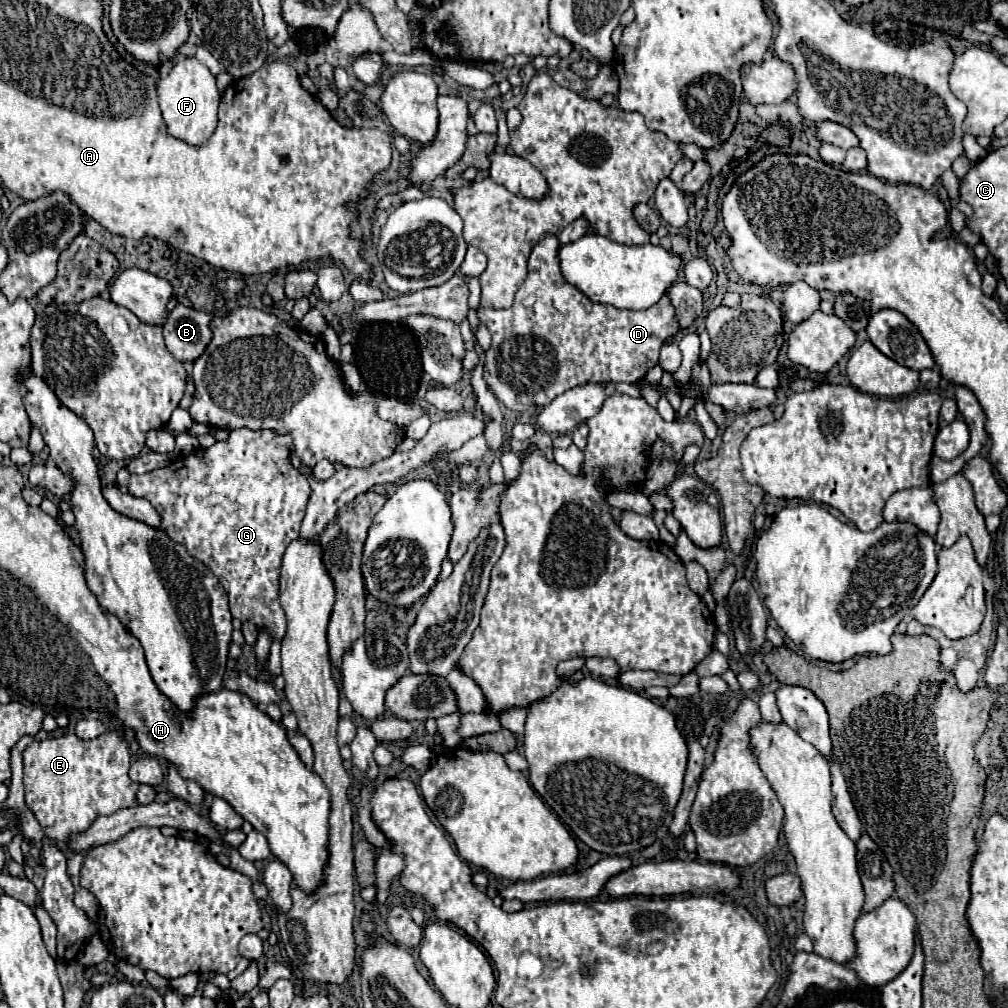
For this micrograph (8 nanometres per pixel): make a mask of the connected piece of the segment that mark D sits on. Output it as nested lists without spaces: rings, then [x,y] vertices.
[[[545,236],[535,244],[529,256],[529,274],[523,286],[515,294],[515,302],[505,310],[479,308],[479,320],[487,324],[491,332],[491,350],[485,354],[485,370],[483,378],[493,394],[515,412],[523,412],[531,406],[543,408],[547,402],[553,402],[559,394],[571,390],[571,386],[579,386],[583,382],[597,380],[613,380],[613,382],[639,382],[649,368],[653,368],[659,360],[659,348],[663,342],[669,342],[677,336],[679,326],[675,318],[675,310],[665,294],[655,306],[639,312],[617,310],[609,304],[591,302],[579,288],[569,284],[559,268],[559,240],[557,236]]]

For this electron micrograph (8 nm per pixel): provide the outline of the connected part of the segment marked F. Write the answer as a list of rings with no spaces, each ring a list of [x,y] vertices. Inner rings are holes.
[[[185,58],[183,62],[177,62],[169,76],[159,80],[157,96],[167,132],[173,138],[179,138],[191,146],[201,146],[209,140],[217,126],[217,106],[221,96],[215,86],[215,76],[205,64],[201,64],[197,58]]]

